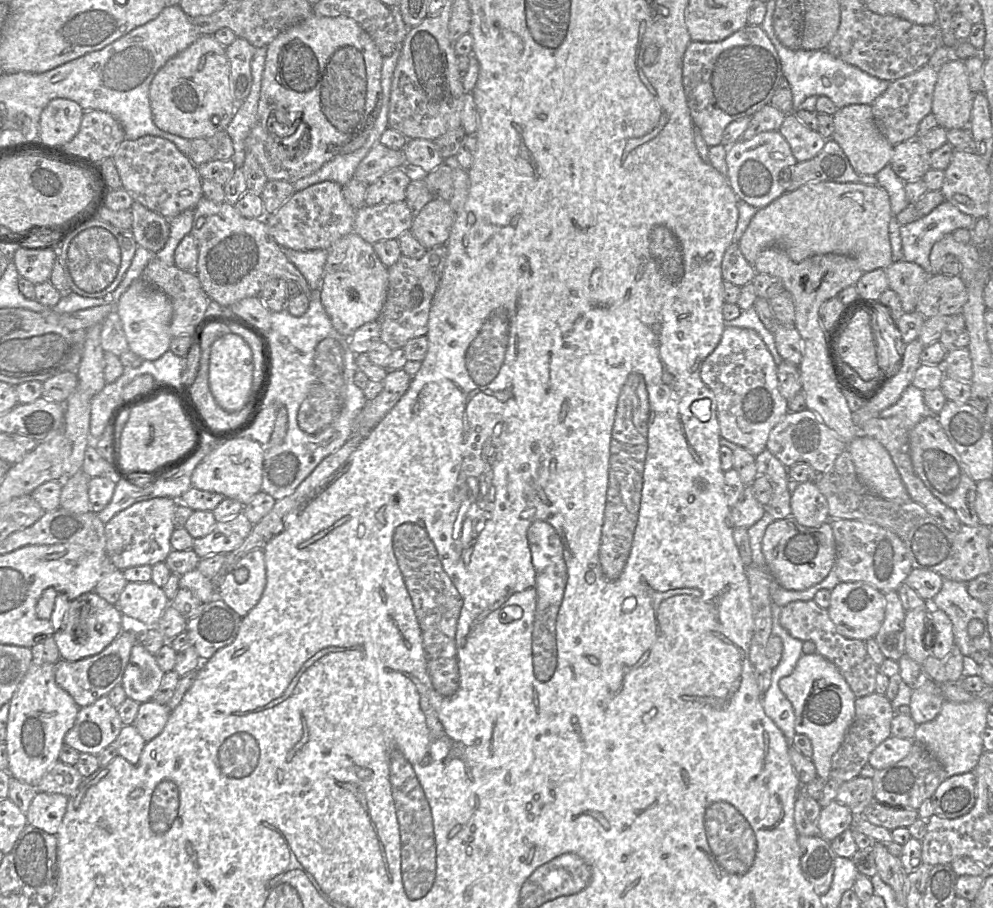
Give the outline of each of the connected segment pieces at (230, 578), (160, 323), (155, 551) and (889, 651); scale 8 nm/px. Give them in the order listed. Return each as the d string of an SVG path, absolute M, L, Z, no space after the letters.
M256 549L242 557L219 581L217 597L243 618L259 602L265 586L264 551Z
M136 279L121 295L116 312L120 318L122 328L129 349L143 360L154 361L169 350L172 339L170 323L173 307L169 297L160 289L154 288L144 280Z
M155 497L131 505L104 524L106 555L110 567L125 570L136 566L153 566L165 562L172 547L170 538L175 530L174 514L179 501Z
M897 591L885 593L885 617L874 637L886 659L898 661L905 654L904 610Z

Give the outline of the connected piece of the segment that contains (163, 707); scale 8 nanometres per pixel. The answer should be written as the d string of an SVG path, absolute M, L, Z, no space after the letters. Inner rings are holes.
M148 701L140 704L136 719L132 725L146 742L158 736L164 729L171 710L166 704Z

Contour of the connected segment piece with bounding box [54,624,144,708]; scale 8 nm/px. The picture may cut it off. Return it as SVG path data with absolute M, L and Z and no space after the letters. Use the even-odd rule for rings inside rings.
M128 624L120 635L99 654L78 661L59 659L54 664L56 683L67 691L81 708L93 704L99 698L106 696L115 686L121 685L131 650L139 641L142 629L134 624Z

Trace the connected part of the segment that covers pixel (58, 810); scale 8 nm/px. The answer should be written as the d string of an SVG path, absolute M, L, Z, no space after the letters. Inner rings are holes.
M38 792L26 813L28 824L56 835L66 813L68 797L58 793Z

